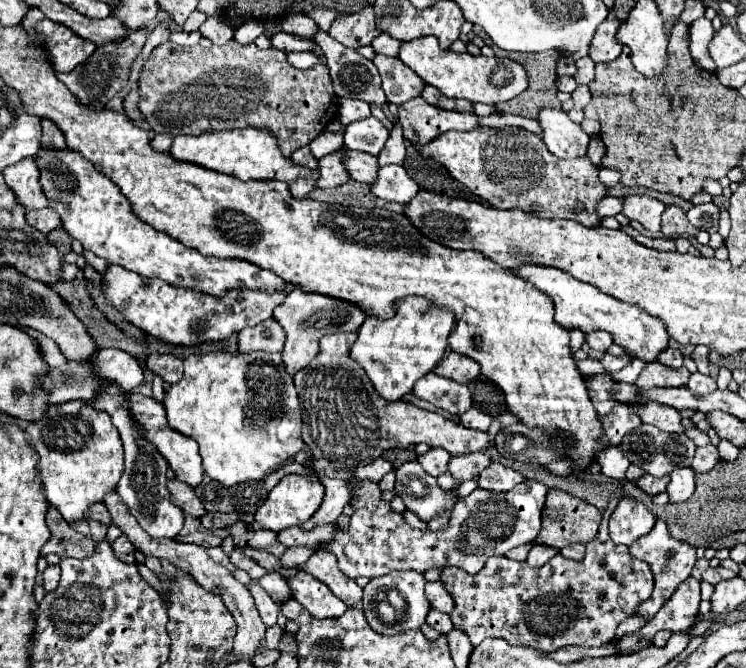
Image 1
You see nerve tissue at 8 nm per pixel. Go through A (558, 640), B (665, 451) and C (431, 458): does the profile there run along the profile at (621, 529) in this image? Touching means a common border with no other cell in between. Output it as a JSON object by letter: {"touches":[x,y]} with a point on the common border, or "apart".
{"A":{"touches":[618,543]},"B":"apart","C":"apart"}

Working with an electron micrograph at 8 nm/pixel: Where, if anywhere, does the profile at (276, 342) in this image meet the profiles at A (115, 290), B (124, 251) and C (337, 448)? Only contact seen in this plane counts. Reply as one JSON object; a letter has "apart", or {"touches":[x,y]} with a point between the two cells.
{"A":{"touches":[254,325]},"B":"apart","C":"apart"}

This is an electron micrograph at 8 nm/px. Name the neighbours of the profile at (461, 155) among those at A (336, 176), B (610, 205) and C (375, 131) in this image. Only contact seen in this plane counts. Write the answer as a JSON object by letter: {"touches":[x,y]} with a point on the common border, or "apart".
{"A":"apart","B":{"touches":[596,203]},"C":"apart"}

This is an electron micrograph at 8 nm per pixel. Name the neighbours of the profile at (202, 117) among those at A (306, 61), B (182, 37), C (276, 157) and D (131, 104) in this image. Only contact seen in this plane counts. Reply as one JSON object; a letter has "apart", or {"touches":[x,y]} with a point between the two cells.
{"A":{"touches":[298,67]},"B":{"touches":[183,45]},"C":{"touches":[241,128]},"D":{"touches":[138,103]}}

